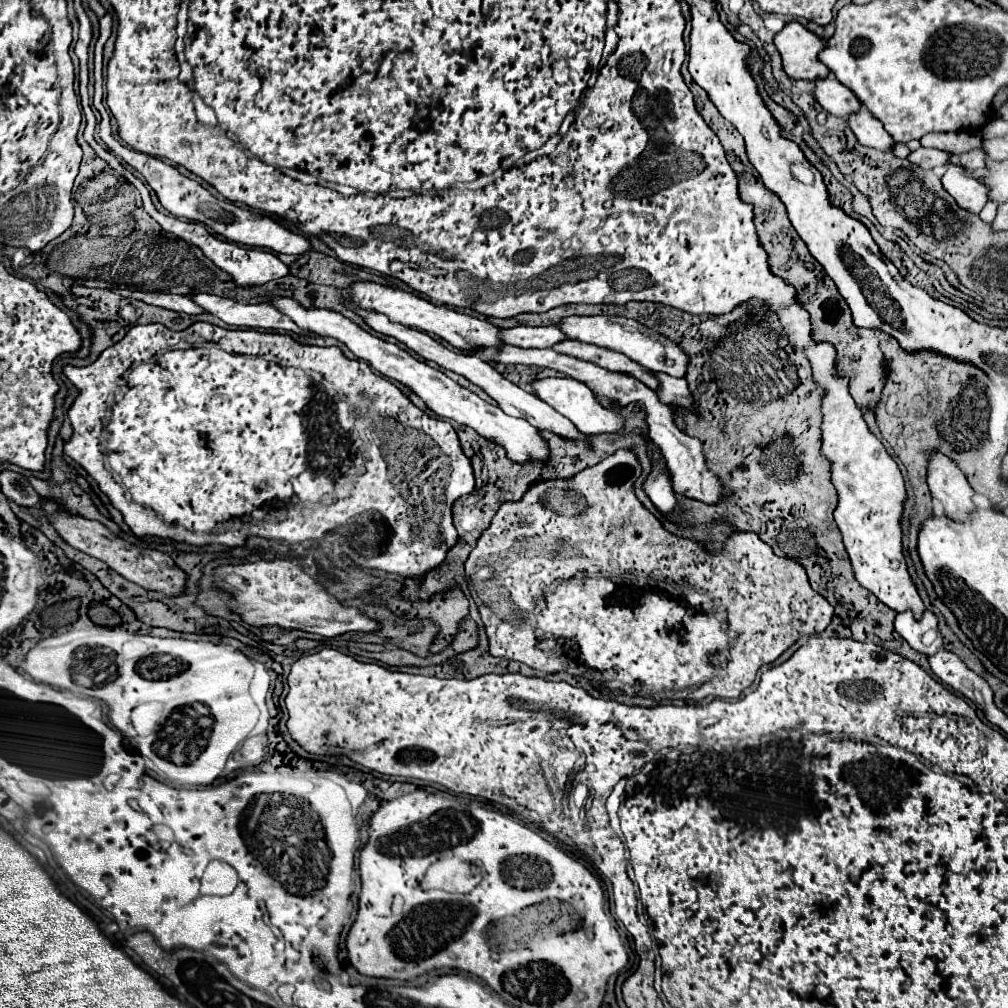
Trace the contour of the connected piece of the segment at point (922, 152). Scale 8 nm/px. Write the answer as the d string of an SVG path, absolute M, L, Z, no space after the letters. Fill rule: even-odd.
M920 147L920 149L916 149L914 153L910 153L908 161L912 161L914 165L918 165L918 167L922 167L922 169L934 169L934 167L938 167L938 165L946 165L950 157L952 157L952 155L950 155L948 151L924 149L924 147Z

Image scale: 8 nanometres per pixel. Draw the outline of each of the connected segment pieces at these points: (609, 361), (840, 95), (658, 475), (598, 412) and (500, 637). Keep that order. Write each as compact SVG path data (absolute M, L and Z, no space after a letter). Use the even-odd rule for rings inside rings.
M566 339L564 343L556 343L556 347L552 347L552 349L560 351L562 355L572 355L576 359L598 363L600 367L604 367L608 371L624 371L624 373L640 379L650 389L658 387L658 381L650 375L650 371L646 367L634 363L632 359L628 359L622 353L610 351L604 347L596 347L596 345L588 345L588 343L580 343L580 341L570 341L570 339Z
M836 77L816 81L814 97L828 113L836 117L848 117L862 107L860 99L856 99L856 95L848 87L844 87Z
M656 465L652 475L648 477L648 481L644 483L644 491L650 497L650 501L662 511L662 513L670 513L676 505L674 493L672 493L672 483L668 481L668 473Z
M546 377L546 379L534 379L530 383L534 395L538 399L542 399L544 403L548 403L552 409L560 411L562 415L566 415L580 433L584 435L592 435L592 433L614 433L618 429L624 427L624 419L618 417L616 413L612 413L610 409L606 409L604 405L600 405L600 401L594 397L594 393L580 381L570 379L570 377Z
M618 449L614 455L586 467L572 479L544 481L552 487L548 487L538 501L528 489L520 501L500 505L490 527L480 535L476 549L464 563L464 569L470 571L468 591L474 589L472 599L478 605L488 637L488 653L492 657L520 661L544 673L568 671L624 695L640 695L654 701L682 699L700 703L706 697L736 699L746 687L752 685L756 671L762 665L776 661L798 637L822 633L828 627L834 609L810 587L806 571L800 567L800 563L774 555L772 547L756 533L730 527L732 531L728 533L722 551L714 553L702 543L692 543L688 537L678 537L666 529L660 529L662 521L650 513L634 493L634 481L640 477L640 473L642 467L636 453L632 449ZM480 567L488 567L492 577L476 579L476 571ZM578 571L588 571L596 577L580 575ZM632 571L644 571L646 575L660 573L668 577L666 593L670 595L662 595L662 591L656 587L636 587L632 581L628 581L628 577L602 577ZM554 581L560 583L556 583L552 593L548 593L548 609L540 609L536 601L542 599L544 585ZM682 581L688 581L698 591L716 595L728 627L724 627L724 621L718 617L718 603L708 599L708 595L698 595L692 587L684 589L680 585ZM532 587L538 587L540 591L532 593ZM496 611L512 611L514 617L506 619ZM728 631L738 635L738 647L734 647L734 637L730 637Z

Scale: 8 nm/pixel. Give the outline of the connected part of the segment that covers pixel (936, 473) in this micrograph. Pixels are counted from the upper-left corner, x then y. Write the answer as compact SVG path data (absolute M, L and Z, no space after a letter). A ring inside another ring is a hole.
M928 451L928 487L932 491L932 497L936 497L944 513L952 519L966 519L966 515L974 509L972 503L972 487L966 481L966 475L948 459L944 453Z

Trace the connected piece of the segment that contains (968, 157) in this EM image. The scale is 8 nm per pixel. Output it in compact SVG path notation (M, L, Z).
M974 149L974 151L968 151L968 153L964 153L964 155L954 155L954 157L950 159L950 163L966 165L966 169L972 169L976 175L980 175L980 173L982 173L982 167L986 165L986 159L988 159L986 151Z

